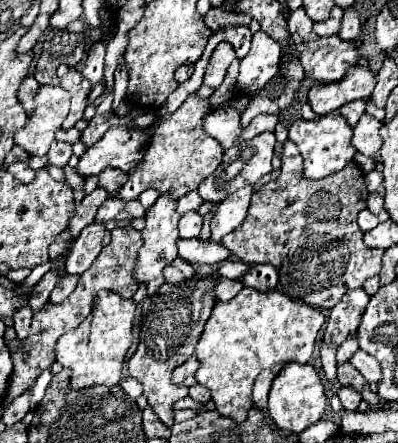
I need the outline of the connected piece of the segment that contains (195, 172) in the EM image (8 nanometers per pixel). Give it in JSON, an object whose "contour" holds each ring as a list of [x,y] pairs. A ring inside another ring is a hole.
{"contour":[[[191,94],[177,112],[163,116],[159,130],[155,130],[151,138],[143,164],[129,172],[129,180],[119,190],[119,198],[135,200],[143,190],[153,188],[159,190],[161,194],[173,190],[173,198],[177,200],[189,194],[191,190],[197,190],[197,186],[205,180],[205,176],[213,174],[217,166],[223,162],[221,144],[203,130],[205,114],[211,114],[209,100]]]}

